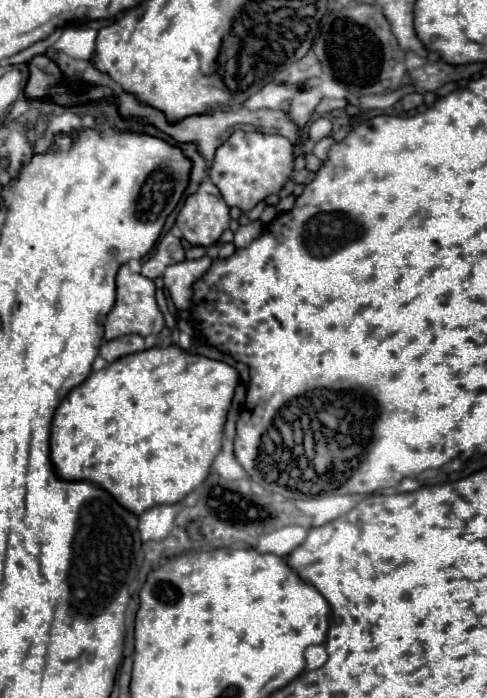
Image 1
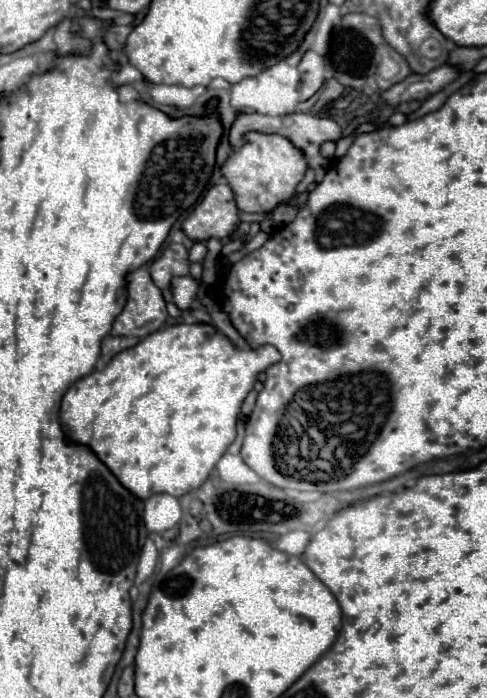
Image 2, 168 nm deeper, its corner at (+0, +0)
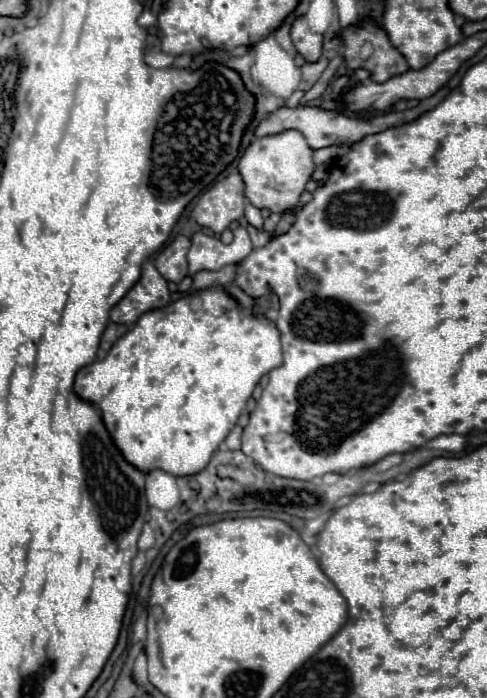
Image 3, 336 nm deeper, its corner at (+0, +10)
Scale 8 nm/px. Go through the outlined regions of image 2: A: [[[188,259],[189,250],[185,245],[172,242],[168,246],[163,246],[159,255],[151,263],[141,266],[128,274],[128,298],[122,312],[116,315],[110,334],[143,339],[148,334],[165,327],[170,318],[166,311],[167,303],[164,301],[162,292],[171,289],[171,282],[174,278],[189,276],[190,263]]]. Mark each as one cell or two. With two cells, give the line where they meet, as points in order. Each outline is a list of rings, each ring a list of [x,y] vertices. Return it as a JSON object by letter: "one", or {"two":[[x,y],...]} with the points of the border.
{"A":{"two":[[148,265],[151,279],[163,290]]}}

